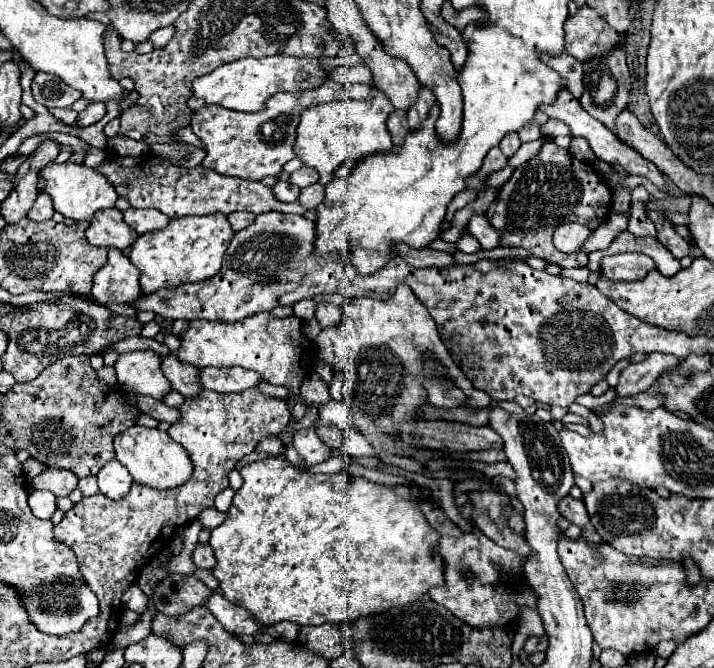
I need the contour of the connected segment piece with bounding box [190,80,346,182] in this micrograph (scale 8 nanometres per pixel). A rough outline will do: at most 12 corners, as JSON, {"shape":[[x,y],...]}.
{"shape":[[344,84],[280,92],[252,114],[204,104],[202,166],[260,182],[296,158],[300,112]]}

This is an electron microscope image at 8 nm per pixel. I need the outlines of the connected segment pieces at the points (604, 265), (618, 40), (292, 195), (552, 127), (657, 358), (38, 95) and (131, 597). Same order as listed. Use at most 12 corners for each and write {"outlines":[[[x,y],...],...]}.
{"outlines":[[[642,254],[604,256],[602,276],[642,280],[654,262]],[[590,6],[566,20],[566,52],[580,62],[624,42]],[[278,182],[272,192],[280,202],[296,202],[300,188]],[[549,118],[541,133],[547,139],[570,135],[567,125]],[[648,354],[622,370],[618,396],[650,388],[678,366],[670,354]],[[38,72],[32,96],[46,108],[70,108],[82,94]],[[132,584],[124,592],[124,606],[142,614],[146,594]]]}

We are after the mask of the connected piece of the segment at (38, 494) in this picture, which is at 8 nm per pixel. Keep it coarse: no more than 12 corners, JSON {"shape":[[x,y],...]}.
{"shape":[[34,490],[28,505],[39,519],[49,520],[56,508],[56,496]]}

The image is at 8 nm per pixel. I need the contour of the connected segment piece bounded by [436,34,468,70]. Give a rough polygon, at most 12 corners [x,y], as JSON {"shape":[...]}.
{"shape":[[436,34],[436,42],[450,52],[454,68],[466,62],[468,48],[464,42]]}

